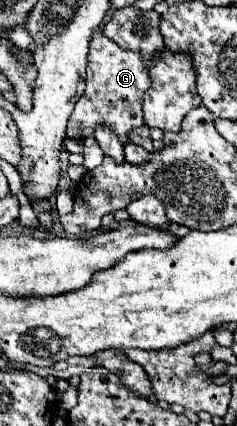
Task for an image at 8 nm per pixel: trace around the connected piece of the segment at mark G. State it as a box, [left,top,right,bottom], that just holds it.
[67,33,151,143]

